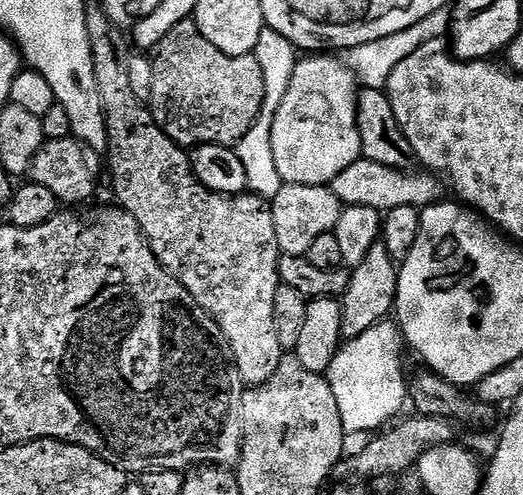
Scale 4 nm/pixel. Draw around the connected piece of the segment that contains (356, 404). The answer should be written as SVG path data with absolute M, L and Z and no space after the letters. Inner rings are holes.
M393 322L371 326L371 330L363 330L359 338L342 343L331 362L327 379L339 405L339 418L343 418L346 433L353 434L367 427L369 420L388 418L389 388L404 389L407 384L407 372L401 369L401 348L401 329Z

